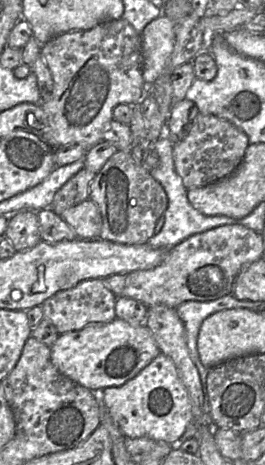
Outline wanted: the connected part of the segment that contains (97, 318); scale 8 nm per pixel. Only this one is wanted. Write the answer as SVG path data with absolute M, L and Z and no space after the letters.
M93 278L56 292L42 303L41 308L44 318L53 323L59 334L64 334L80 330L92 323L106 323L116 318L116 299L117 296L106 286L103 279Z

